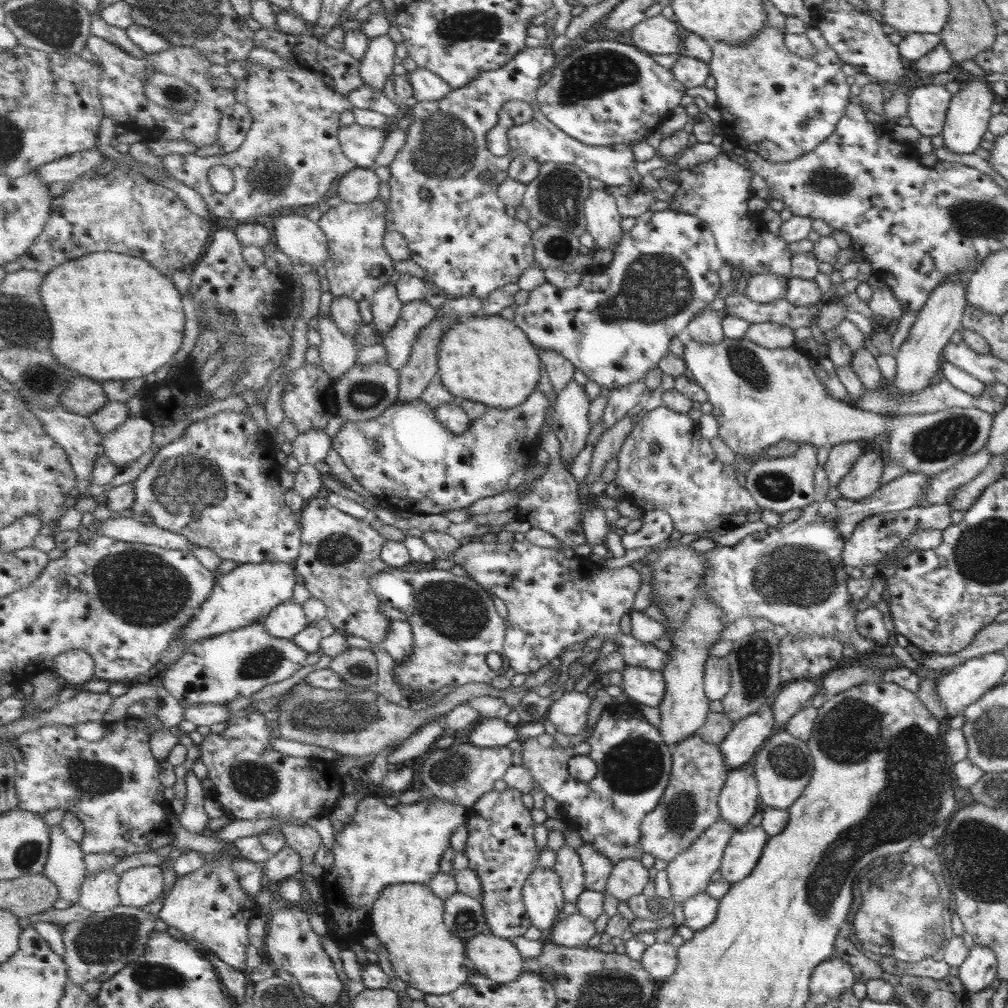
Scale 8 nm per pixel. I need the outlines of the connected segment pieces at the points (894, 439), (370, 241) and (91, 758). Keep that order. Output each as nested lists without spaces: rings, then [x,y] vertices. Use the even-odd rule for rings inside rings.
[[[688,335],[682,337],[682,342],[682,357],[688,369],[693,372],[695,382],[705,391],[706,401],[711,404],[710,414],[718,424],[716,436],[723,440],[736,458],[747,459],[747,462],[753,463],[765,447],[782,440],[809,443],[828,449],[839,443],[856,440],[863,440],[864,445],[876,436],[886,436],[889,452],[887,458],[891,463],[901,467],[905,472],[923,474],[929,478],[959,462],[959,459],[979,451],[986,443],[991,430],[992,415],[973,407],[953,407],[929,414],[890,417],[835,400],[812,373],[810,356],[794,345],[769,350],[757,346],[745,337],[735,340],[726,336],[717,344],[695,342],[695,339]]]
[[[379,198],[362,205],[351,204],[347,200],[330,207],[318,220],[328,240],[329,258],[324,268],[333,296],[346,296],[357,302],[372,301],[378,288],[391,282],[391,276],[397,274],[394,261],[384,245],[389,224],[387,211]]]
[[[148,698],[144,700],[143,706],[147,708],[149,712],[148,717],[130,717],[127,721],[127,732],[123,732],[123,728],[115,728],[113,723],[113,728],[109,728],[108,732],[111,733],[111,738],[103,737],[99,742],[91,742],[90,739],[81,738],[74,726],[69,726],[66,724],[48,724],[43,726],[43,728],[37,728],[31,732],[25,732],[18,736],[18,744],[15,744],[15,748],[11,750],[11,755],[15,757],[18,764],[18,771],[16,774],[16,787],[18,788],[20,806],[19,809],[28,810],[40,815],[46,812],[63,809],[65,812],[69,811],[76,814],[85,827],[85,836],[80,843],[81,848],[84,850],[85,854],[95,854],[96,852],[107,852],[111,854],[116,854],[120,860],[129,858],[131,854],[137,854],[137,852],[149,852],[151,850],[151,840],[157,836],[169,835],[171,833],[171,824],[169,824],[169,818],[171,818],[171,809],[169,808],[169,803],[167,802],[167,795],[165,791],[165,786],[159,782],[159,770],[157,770],[157,760],[155,756],[151,754],[151,748],[149,748],[149,737],[153,732],[163,728],[163,723],[158,718],[158,710],[161,706],[160,700],[153,700]],[[162,796],[162,801],[157,801],[157,797]]]

